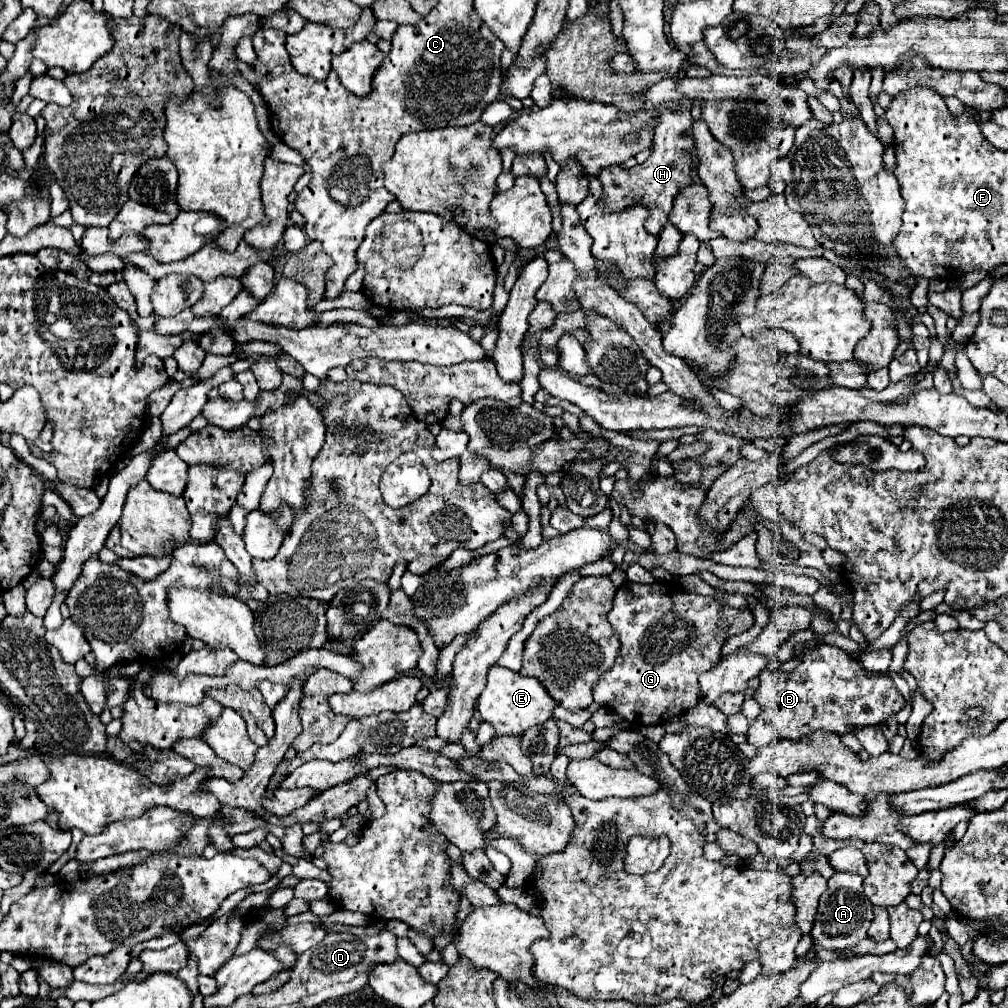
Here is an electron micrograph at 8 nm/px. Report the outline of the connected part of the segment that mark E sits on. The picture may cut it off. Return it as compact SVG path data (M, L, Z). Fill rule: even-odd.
M501 666L489 668L487 674L487 684L485 690L479 696L477 702L477 712L481 720L491 722L493 728L503 736L503 734L513 734L521 736L527 728L531 726L541 726L547 718L551 718L551 710L555 706L555 700L549 696L545 686L535 680L535 678L525 678L517 672L511 672Z

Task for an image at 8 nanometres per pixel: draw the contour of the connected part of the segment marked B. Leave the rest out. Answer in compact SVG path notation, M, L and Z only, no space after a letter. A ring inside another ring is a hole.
M823 642L805 652L801 666L793 672L761 670L755 698L763 710L747 732L747 740L753 746L765 746L779 738L799 738L817 728L845 734L853 726L875 726L905 704L889 676L869 678L859 662L849 660L845 650Z

